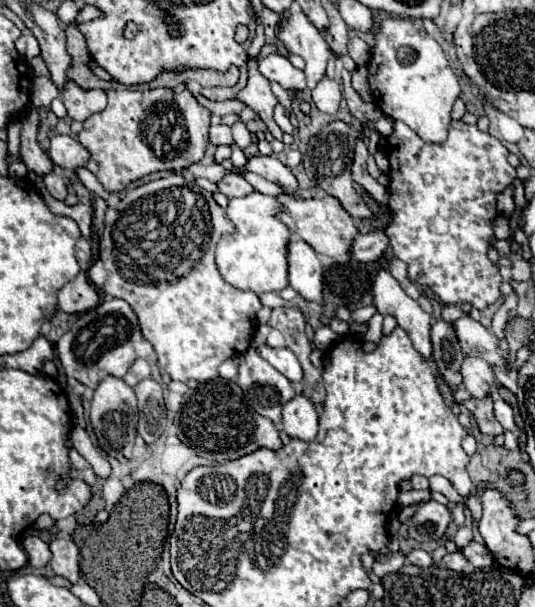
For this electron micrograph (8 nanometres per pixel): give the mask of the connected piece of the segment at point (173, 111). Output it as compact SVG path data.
M168 87L146 91L108 89L106 95L106 109L90 115L78 133L78 141L100 165L96 177L106 191L122 191L128 183L156 171L180 171L204 157L210 111L188 89L178 93Z

